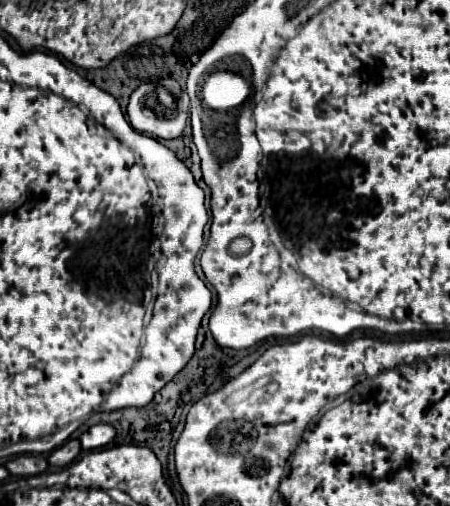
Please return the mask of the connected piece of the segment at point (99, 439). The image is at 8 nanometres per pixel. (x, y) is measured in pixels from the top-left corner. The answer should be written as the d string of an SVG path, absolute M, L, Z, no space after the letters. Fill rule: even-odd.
M93 425L89 431L85 431L81 437L79 437L79 443L81 443L81 449L97 449L97 447L103 447L107 445L111 439L115 437L115 429L111 425Z

